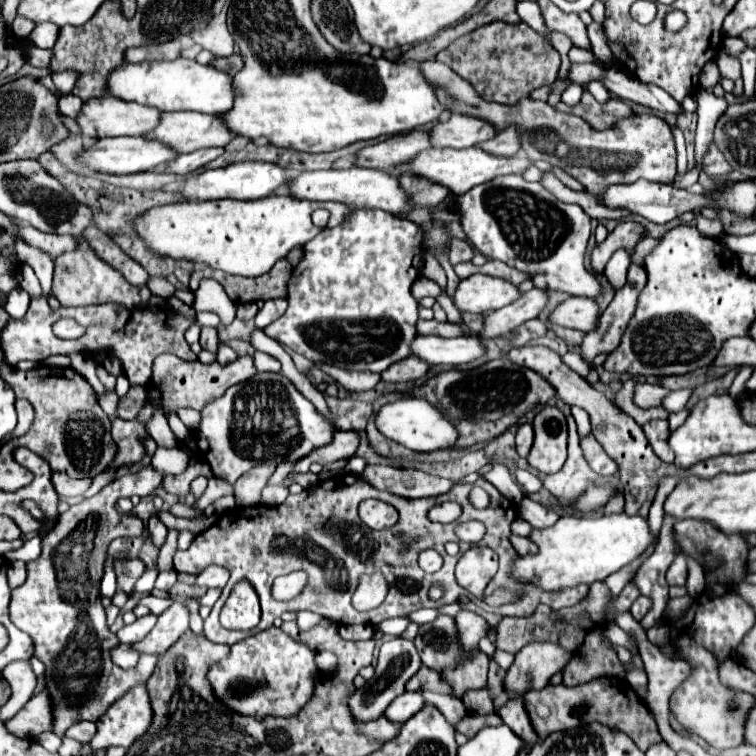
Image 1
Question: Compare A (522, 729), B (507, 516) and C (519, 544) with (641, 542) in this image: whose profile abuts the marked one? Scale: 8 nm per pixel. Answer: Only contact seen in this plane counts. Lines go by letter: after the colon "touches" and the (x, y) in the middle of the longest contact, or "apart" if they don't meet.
A: apart
B: touches (511, 570)
C: touches (535, 546)

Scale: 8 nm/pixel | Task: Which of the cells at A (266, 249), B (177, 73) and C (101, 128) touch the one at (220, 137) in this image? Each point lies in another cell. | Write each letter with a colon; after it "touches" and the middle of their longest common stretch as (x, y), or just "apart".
A: apart
B: touches (192, 110)
C: touches (156, 126)

